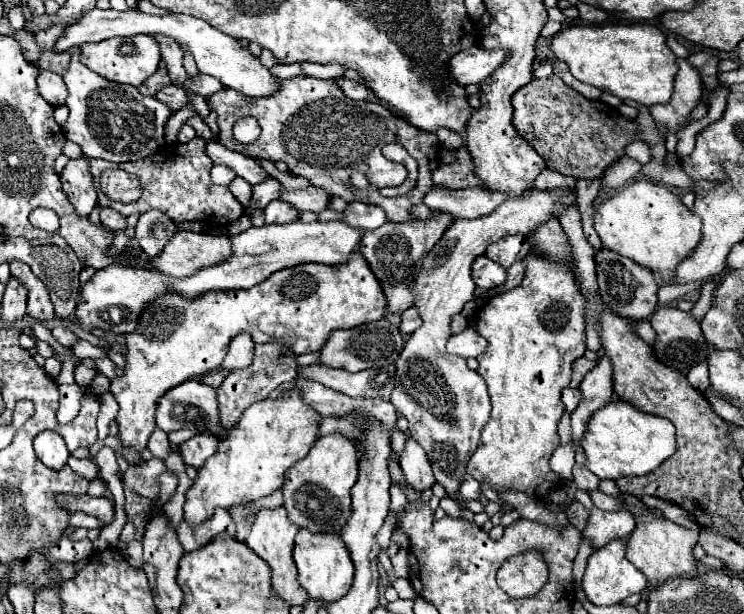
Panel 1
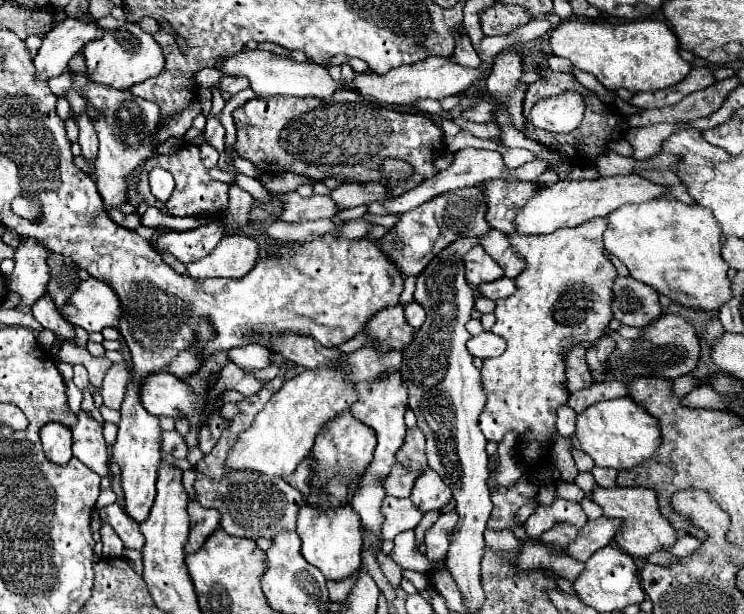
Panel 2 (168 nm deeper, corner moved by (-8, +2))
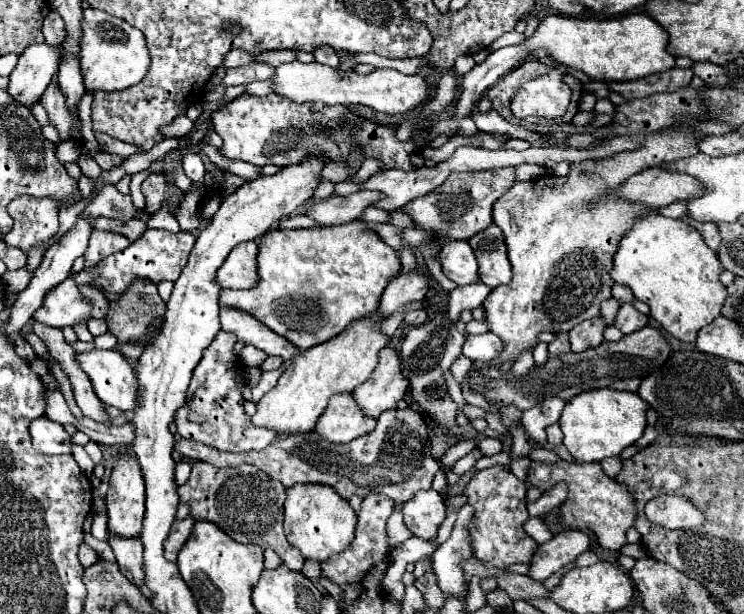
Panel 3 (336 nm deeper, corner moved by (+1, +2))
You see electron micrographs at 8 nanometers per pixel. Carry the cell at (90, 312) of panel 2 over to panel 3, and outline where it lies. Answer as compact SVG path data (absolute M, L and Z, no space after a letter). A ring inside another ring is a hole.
M66 278L62 284L58 284L58 288L52 288L52 292L46 294L46 300L32 318L46 326L64 328L88 320L90 310L92 306L80 298L76 282Z

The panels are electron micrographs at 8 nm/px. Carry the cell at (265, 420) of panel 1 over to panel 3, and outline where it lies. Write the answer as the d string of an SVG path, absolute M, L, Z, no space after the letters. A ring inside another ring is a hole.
M376 310L372 316L368 316L368 320L354 320L354 324L350 324L350 328L346 328L346 332L338 334L334 340L300 352L284 370L278 384L262 396L252 422L256 426L274 430L280 438L314 430L316 420L326 410L332 394L352 392L374 372L378 364L378 352L390 342L390 336L380 332L380 320L384 320L384 316Z

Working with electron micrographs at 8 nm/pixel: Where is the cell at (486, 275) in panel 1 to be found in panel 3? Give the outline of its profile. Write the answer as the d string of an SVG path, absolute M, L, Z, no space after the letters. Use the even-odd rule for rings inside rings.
M454 240L440 250L440 264L444 274L458 286L466 286L478 280L478 262L466 240Z

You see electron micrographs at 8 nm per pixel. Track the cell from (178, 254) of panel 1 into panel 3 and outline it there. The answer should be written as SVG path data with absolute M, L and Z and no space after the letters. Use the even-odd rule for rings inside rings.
M256 242L238 244L222 268L216 274L216 280L222 288L254 288L258 284L258 246Z

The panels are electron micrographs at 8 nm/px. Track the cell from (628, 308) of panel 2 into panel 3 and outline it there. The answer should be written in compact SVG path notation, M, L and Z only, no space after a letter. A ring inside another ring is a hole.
M622 304L616 318L614 318L614 326L622 332L622 334L630 334L636 332L640 328L644 328L648 324L648 318L644 314L640 314L632 304Z

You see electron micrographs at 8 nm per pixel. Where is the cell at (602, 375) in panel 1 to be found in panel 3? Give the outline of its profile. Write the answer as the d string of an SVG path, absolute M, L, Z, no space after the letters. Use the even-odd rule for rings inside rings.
M596 316L594 320L584 320L578 324L578 328L570 330L570 342L572 342L572 352L582 352L592 346L598 346L604 342L602 330L606 328L606 320L602 316Z

